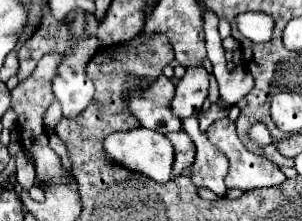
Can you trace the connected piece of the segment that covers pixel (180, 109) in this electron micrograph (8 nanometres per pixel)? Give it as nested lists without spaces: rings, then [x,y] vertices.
[[[202,66],[188,68],[178,80],[174,98],[170,100],[170,110],[178,118],[188,118],[198,112],[208,96],[208,72]]]

